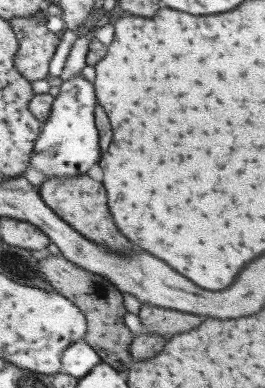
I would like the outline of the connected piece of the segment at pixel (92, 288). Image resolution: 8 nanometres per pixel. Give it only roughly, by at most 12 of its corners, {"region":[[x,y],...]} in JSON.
{"region":[[63,255],[39,269],[83,311],[84,339],[118,371],[134,362],[122,292]]}

